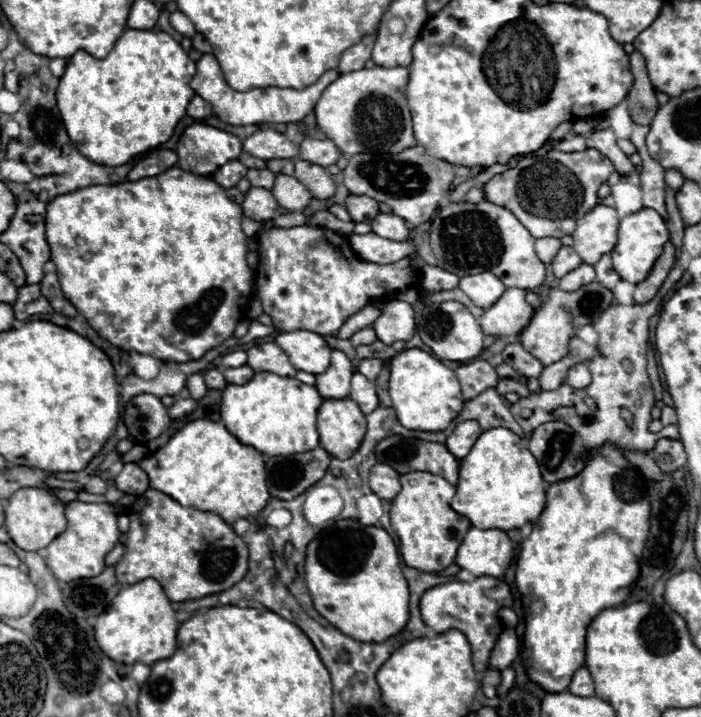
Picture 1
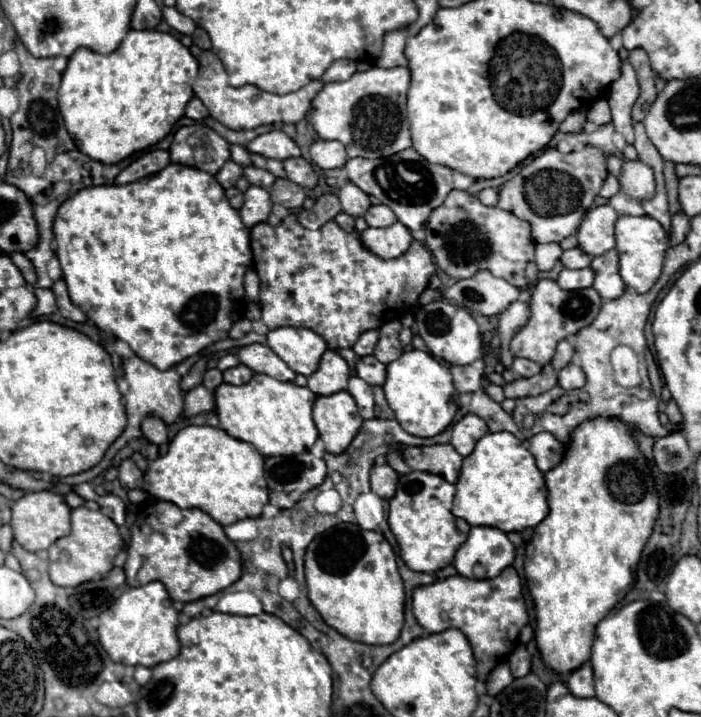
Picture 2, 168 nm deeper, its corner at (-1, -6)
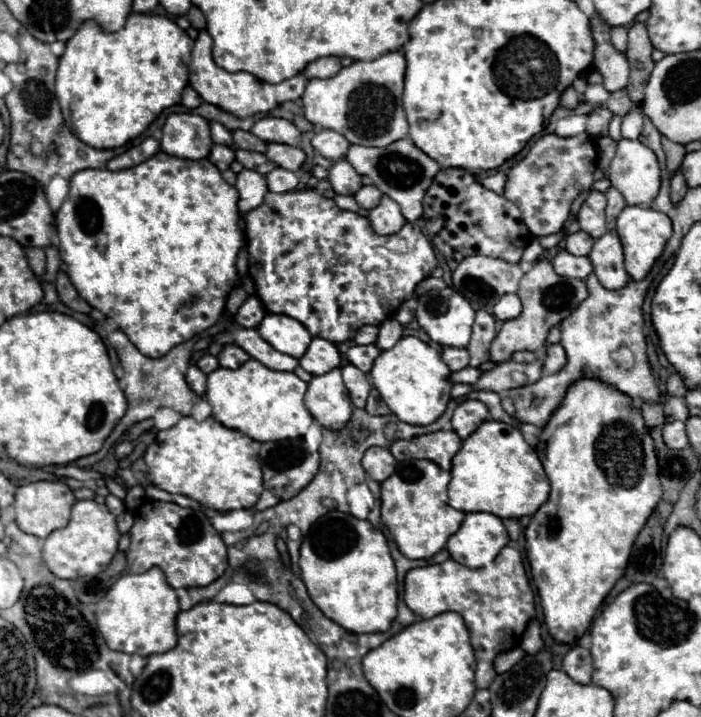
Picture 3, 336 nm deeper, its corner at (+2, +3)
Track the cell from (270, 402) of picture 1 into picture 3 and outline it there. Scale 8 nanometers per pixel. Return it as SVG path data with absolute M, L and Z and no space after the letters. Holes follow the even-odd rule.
M256 359L246 361L236 371L218 367L208 375L206 399L212 405L212 415L224 427L242 431L254 441L282 441L302 437L312 425L312 415L304 407L304 393L308 385L294 373L274 371Z

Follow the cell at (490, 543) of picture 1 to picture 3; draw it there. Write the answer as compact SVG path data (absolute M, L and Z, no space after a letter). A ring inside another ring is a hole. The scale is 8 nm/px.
M466 513L460 529L448 539L450 557L470 569L488 567L508 545L508 531L490 513Z

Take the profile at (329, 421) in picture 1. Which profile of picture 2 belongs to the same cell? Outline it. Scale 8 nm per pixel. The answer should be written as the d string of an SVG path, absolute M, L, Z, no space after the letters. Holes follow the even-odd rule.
M341 390L329 396L317 396L313 404L313 422L319 430L319 438L327 446L327 452L337 454L351 444L363 418L357 412L353 396Z

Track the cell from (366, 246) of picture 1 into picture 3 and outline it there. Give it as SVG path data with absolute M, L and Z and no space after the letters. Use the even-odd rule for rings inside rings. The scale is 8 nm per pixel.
M382 197L380 205L374 207L368 215L370 219L370 225L372 229L378 233L378 235L394 235L398 233L404 225L406 225L406 219L404 215L400 213L400 207L396 201L392 201L390 197Z

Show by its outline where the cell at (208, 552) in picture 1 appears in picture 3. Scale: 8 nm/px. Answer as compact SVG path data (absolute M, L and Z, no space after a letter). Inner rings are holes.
M146 501L136 511L126 559L130 573L160 567L174 589L206 587L218 577L222 577L222 573L228 567L226 545L220 533L212 527L206 513L162 501Z

